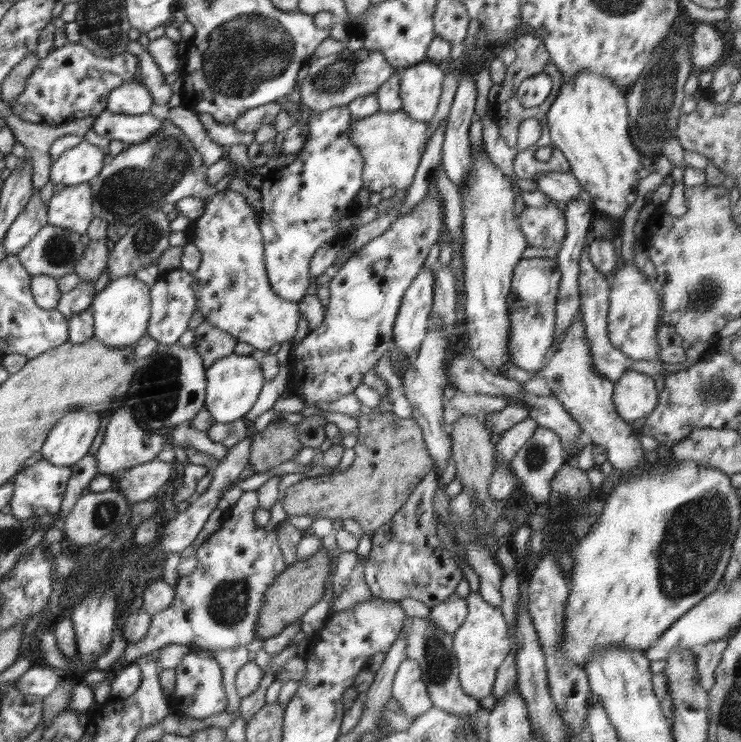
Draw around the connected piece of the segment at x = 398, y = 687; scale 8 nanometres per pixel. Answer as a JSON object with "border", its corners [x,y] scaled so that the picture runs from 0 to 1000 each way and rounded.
{"border":[[[551,887],[540,894],[530,914],[529,938],[551,965],[565,966],[584,953],[568,914],[565,892]]]}

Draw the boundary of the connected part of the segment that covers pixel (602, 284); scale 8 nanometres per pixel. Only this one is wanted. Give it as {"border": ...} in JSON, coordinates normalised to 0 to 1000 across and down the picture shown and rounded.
{"border":[[[794,327],[785,333],[781,345],[781,395],[783,412],[781,426],[784,426],[788,451],[794,458],[794,468],[799,476],[799,492],[802,500],[818,511],[831,515],[848,500],[849,482],[834,472],[834,469],[823,464],[819,447],[819,423],[822,419],[822,391],[825,387],[823,377],[819,376],[818,368],[810,367],[795,349],[795,330]]]}

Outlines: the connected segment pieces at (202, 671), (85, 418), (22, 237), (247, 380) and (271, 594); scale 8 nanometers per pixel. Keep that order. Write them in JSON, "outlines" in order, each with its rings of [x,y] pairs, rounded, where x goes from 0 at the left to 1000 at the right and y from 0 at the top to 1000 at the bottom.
{"outlines":[[[[255,876],[236,898],[238,925],[232,935],[248,966],[273,970],[304,958],[306,943],[300,923],[300,904],[291,888]]],[[[113,553],[89,558],[70,577],[62,589],[61,598],[55,601],[58,617],[78,628],[99,628],[109,617],[120,612],[121,598],[127,596],[135,577],[135,558],[132,555],[113,555]]],[[[46,257],[38,275],[27,287],[27,291],[11,306],[3,329],[7,340],[23,342],[38,329],[43,319],[63,302],[63,274],[57,271],[57,261]]],[[[313,477],[291,485],[278,497],[279,520],[275,550],[283,555],[290,569],[308,570],[328,565],[348,539],[358,518],[352,489],[339,478],[321,480]]],[[[435,736],[421,752],[397,757],[394,763],[386,764],[386,768],[382,768],[370,784],[364,786],[348,826],[344,861],[360,861],[375,854],[386,844],[406,834],[410,826],[437,803],[440,798],[437,782],[447,768],[447,757],[443,743]]]]}

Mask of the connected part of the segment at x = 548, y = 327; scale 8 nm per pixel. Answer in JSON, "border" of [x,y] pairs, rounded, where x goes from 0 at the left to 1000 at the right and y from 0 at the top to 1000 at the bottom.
{"border":[[[741,346],[702,349],[694,360],[690,389],[684,399],[688,430],[686,476],[691,491],[707,500],[726,501],[734,493],[737,477],[745,468],[750,442],[750,406],[757,364],[753,352]]]}

